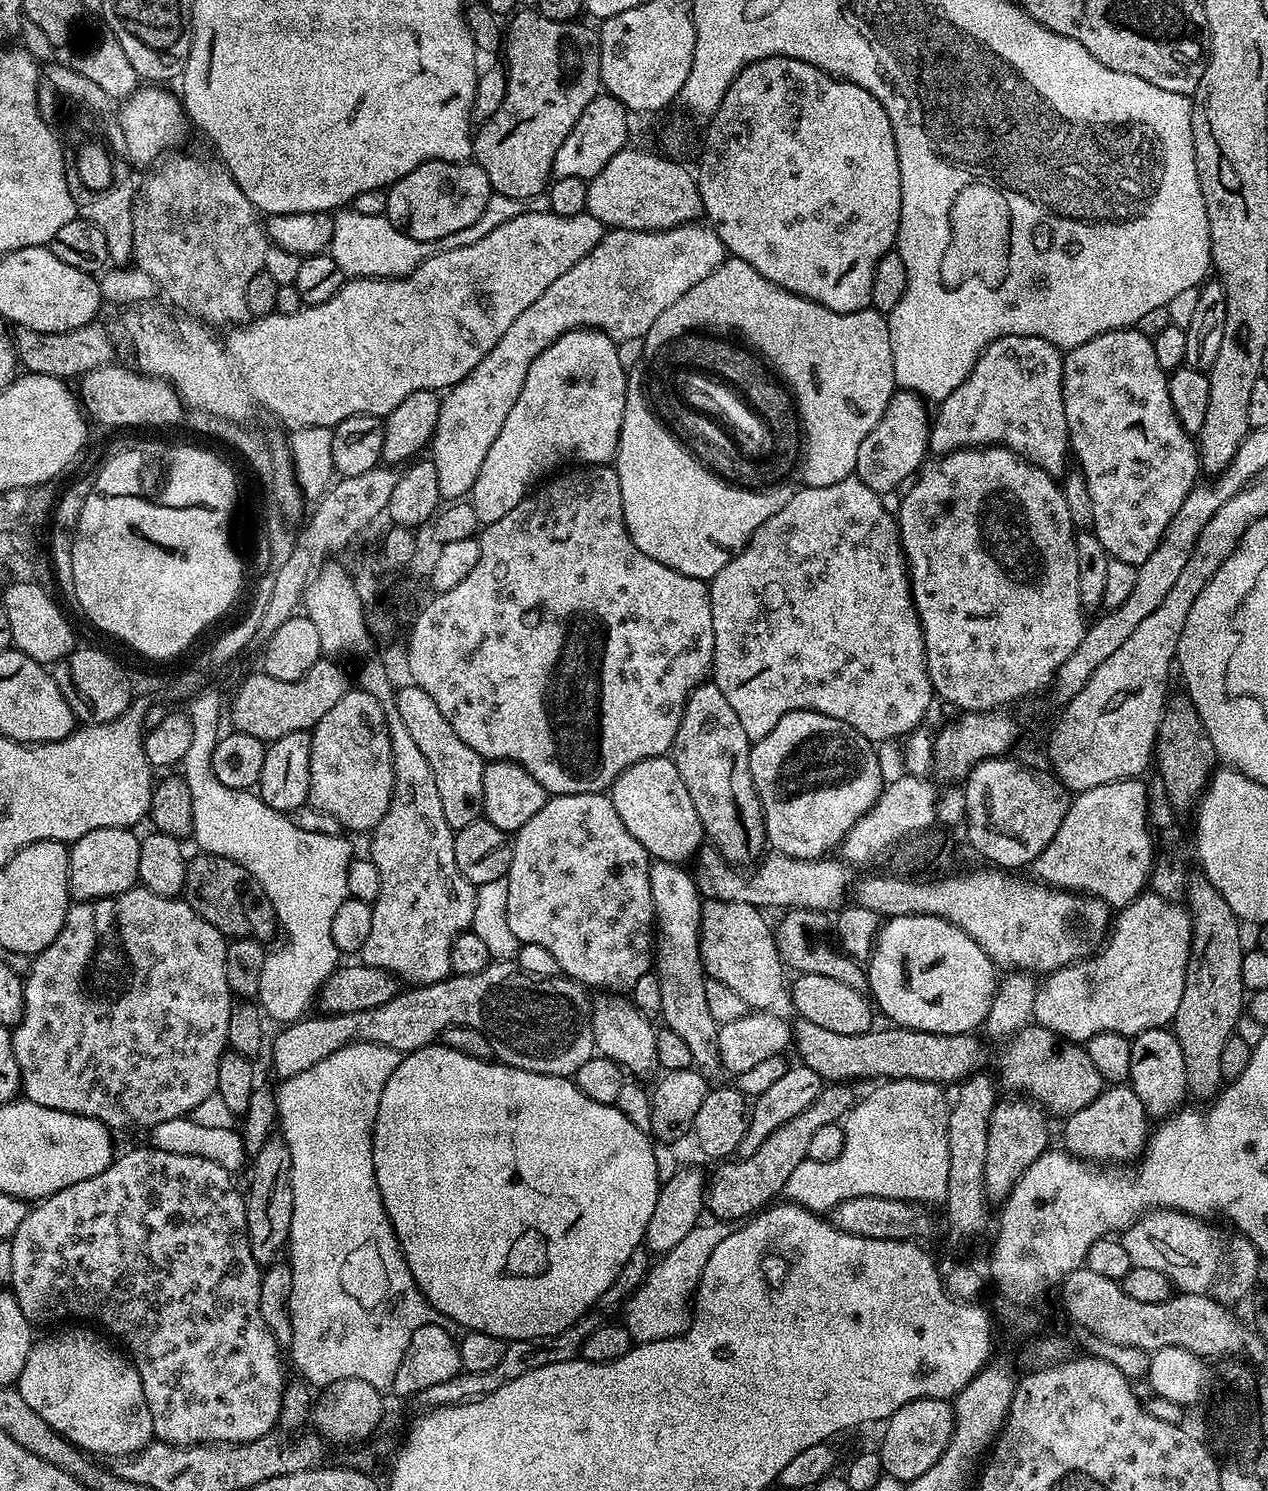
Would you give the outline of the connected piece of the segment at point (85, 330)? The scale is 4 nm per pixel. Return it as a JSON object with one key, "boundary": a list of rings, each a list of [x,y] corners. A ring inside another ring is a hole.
{"boundary":[[[93,322],[78,330],[65,332],[39,332],[17,327],[12,337],[12,344],[16,348],[19,367],[24,372],[50,374],[66,381],[85,376],[90,370],[99,368],[101,364],[111,364],[114,360],[112,340],[100,322]]]}

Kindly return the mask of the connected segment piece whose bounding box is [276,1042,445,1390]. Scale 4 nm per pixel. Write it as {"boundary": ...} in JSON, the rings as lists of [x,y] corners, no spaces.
{"boundary":[[[353,1042],[322,1058],[310,1070],[302,1070],[302,1074],[294,1074],[285,1079],[279,1085],[276,1094],[276,1114],[278,1117],[278,1128],[282,1133],[284,1141],[288,1144],[290,1158],[292,1159],[292,1189],[294,1190],[294,1214],[292,1215],[292,1229],[288,1235],[286,1245],[287,1259],[292,1265],[292,1289],[288,1299],[288,1309],[290,1310],[290,1322],[294,1326],[294,1338],[290,1355],[296,1363],[296,1368],[301,1372],[303,1379],[309,1385],[325,1386],[338,1382],[339,1379],[362,1379],[370,1382],[371,1386],[379,1390],[392,1388],[395,1375],[402,1363],[403,1354],[410,1344],[410,1338],[414,1335],[414,1330],[427,1324],[445,1323],[444,1316],[438,1310],[434,1310],[424,1299],[424,1295],[418,1290],[414,1278],[410,1274],[410,1266],[406,1266],[406,1258],[400,1249],[398,1238],[392,1229],[390,1218],[384,1209],[382,1194],[378,1190],[378,1182],[374,1174],[374,1158],[372,1157],[372,1127],[376,1125],[376,1115],[378,1114],[378,1102],[382,1102],[382,1090],[386,1090],[386,1082],[390,1074],[400,1065],[401,1053],[390,1050],[381,1044],[363,1044]]]}

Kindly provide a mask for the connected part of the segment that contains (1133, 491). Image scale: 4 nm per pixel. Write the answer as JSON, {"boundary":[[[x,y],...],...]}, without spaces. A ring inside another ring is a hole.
{"boundary":[[[1134,326],[1110,330],[1106,334],[1098,334],[1098,338],[1090,338],[1090,342],[1082,342],[1082,346],[1067,349],[1063,353],[1063,357],[1062,406],[1066,410],[1068,442],[1071,455],[1080,463],[1078,471],[1084,476],[1086,486],[1089,488],[1090,502],[1093,503],[1092,528],[1111,559],[1130,562],[1138,566],[1142,562],[1146,562],[1146,558],[1150,558],[1150,554],[1154,554],[1166,526],[1170,526],[1170,518],[1174,518],[1174,514],[1178,514],[1178,506],[1182,506],[1182,502],[1186,502],[1186,494],[1197,483],[1196,472],[1201,471],[1197,445],[1194,443],[1193,437],[1185,432],[1184,427],[1180,425],[1180,420],[1176,417],[1176,411],[1170,402],[1168,376],[1158,366],[1158,358],[1154,358],[1151,336],[1142,334]]]}

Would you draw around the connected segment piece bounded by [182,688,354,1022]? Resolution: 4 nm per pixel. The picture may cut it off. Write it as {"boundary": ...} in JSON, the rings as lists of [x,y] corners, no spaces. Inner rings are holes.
{"boundary":[[[205,688],[197,691],[189,699],[193,700],[186,705],[190,726],[194,728],[190,747],[186,749],[186,758],[182,762],[182,775],[186,786],[190,786],[194,806],[194,830],[191,839],[196,840],[200,852],[225,856],[250,870],[252,877],[262,886],[266,898],[270,898],[276,911],[276,923],[285,940],[281,948],[276,948],[273,952],[271,949],[264,957],[258,1004],[267,1019],[269,1016],[272,1020],[295,1022],[309,1011],[307,1008],[311,1004],[313,1007],[325,980],[330,978],[330,974],[336,971],[341,963],[342,953],[336,949],[330,938],[330,922],[338,906],[342,906],[342,902],[349,899],[346,874],[348,867],[352,865],[354,853],[351,846],[344,841],[343,835],[327,836],[310,834],[310,830],[298,830],[298,826],[294,826],[291,818],[266,806],[266,802],[262,802],[255,791],[246,788],[234,790],[230,786],[222,786],[222,782],[214,778],[212,755],[218,733],[221,731],[220,696],[212,688],[206,689],[205,692],[204,690]]]}

